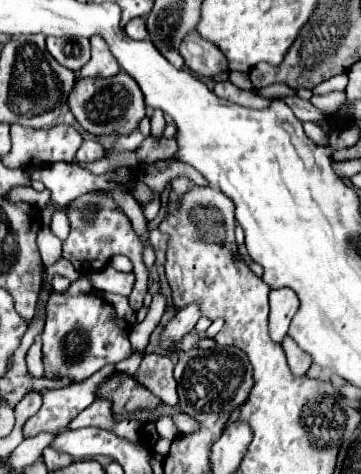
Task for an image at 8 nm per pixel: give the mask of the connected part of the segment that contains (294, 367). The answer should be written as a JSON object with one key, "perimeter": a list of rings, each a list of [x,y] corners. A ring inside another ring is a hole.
{"perimeter":[[[289,335],[281,341],[281,347],[287,355],[287,361],[289,361],[289,367],[295,375],[305,375],[307,369],[311,367],[311,355],[307,355]]]}

